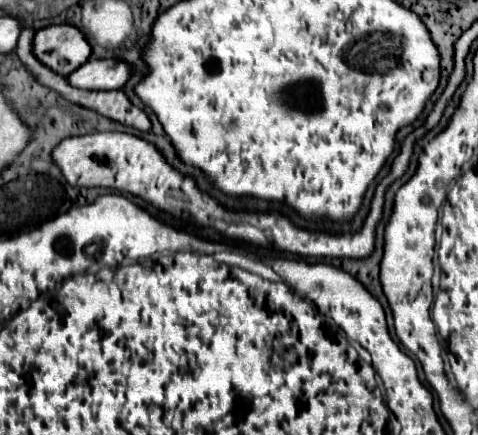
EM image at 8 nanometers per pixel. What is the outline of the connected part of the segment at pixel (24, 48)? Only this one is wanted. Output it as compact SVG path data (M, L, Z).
M26 27L26 29L20 33L18 45L16 45L16 47L18 47L18 49L16 49L16 55L18 55L20 61L28 67L28 71L32 71L34 77L38 77L38 81L40 81L42 85L46 85L46 87L50 87L50 89L54 89L54 91L58 91L62 97L66 97L66 99L72 101L72 103L78 103L78 105L82 105L82 107L88 107L88 109L92 109L92 111L102 113L102 115L108 117L108 119L120 121L120 123L124 123L124 125L128 125L128 127L136 127L136 129L140 129L140 131L148 131L148 129L150 129L150 119L148 119L148 115L146 115L142 109L138 109L136 105L132 105L132 101L128 99L128 95L126 95L122 89L112 89L112 91L80 91L78 87L72 87L72 85L68 83L68 79L64 79L62 75L52 75L52 71L48 71L48 67L44 67L44 63L36 63L36 59L32 59L32 35L36 35L36 29L32 29L32 27Z

